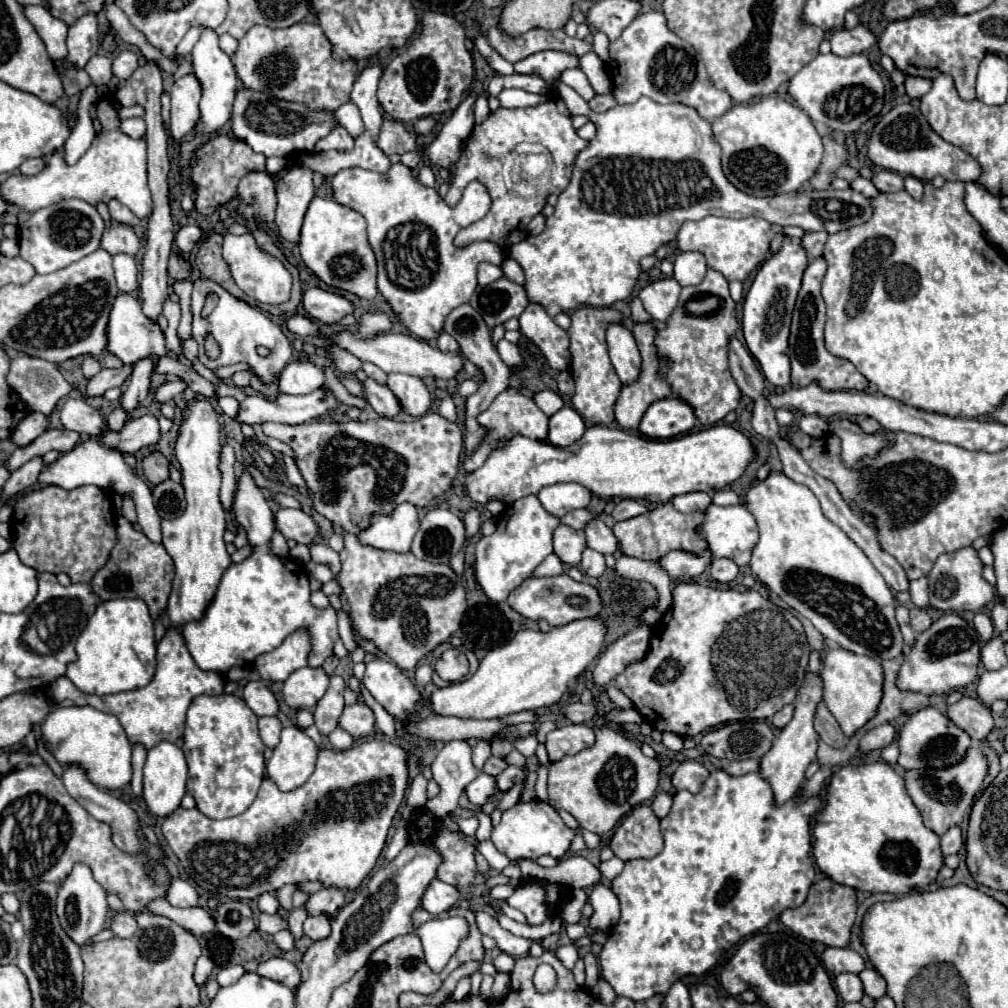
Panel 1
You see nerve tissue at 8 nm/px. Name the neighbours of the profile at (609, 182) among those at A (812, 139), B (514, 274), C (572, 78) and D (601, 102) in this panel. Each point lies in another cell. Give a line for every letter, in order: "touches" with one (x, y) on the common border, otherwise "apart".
A: touches (732, 183)
B: touches (520, 266)
C: touches (577, 93)
D: touches (599, 112)

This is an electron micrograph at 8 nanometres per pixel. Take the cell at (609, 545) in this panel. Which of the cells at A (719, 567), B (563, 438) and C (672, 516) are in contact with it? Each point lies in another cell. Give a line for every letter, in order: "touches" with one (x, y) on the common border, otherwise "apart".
A: apart
B: apart
C: touches (616, 538)

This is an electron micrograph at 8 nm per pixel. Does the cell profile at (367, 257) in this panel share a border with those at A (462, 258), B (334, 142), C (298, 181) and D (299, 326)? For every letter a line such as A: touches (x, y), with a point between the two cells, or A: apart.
A: touches (366, 234)
B: apart
C: touches (304, 217)
D: apart

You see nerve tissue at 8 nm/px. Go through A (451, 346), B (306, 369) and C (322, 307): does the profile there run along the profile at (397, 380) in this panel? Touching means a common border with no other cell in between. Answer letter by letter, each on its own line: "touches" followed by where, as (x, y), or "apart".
A: apart
B: apart
C: apart

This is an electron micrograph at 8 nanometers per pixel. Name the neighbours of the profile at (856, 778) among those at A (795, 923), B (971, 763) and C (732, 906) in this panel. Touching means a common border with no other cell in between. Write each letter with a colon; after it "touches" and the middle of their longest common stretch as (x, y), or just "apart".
A: touches (840, 883)
B: touches (916, 806)
C: touches (812, 839)

